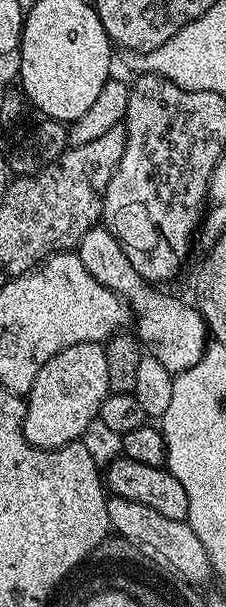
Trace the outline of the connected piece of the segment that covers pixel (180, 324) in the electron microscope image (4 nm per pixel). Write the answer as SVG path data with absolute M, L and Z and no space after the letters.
M104 224L84 232L77 244L76 253L80 264L84 264L84 268L88 268L88 272L100 280L100 284L116 292L130 307L136 326L138 322L136 337L149 357L160 360L160 364L164 364L164 368L168 368L168 372L173 375L192 368L192 364L200 364L208 345L208 331L197 305L190 303L189 306L178 298L169 298L158 291L161 289L139 276L136 268L132 268L132 260L128 260L124 248L120 248L116 236L112 236Z

